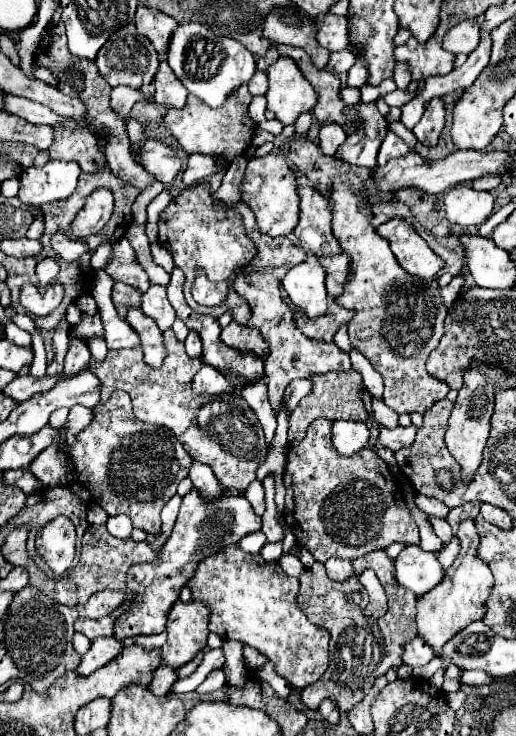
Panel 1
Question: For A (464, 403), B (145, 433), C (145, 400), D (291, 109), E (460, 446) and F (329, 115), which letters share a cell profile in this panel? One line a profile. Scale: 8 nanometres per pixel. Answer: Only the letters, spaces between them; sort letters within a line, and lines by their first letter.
A E
B
C
D
F

